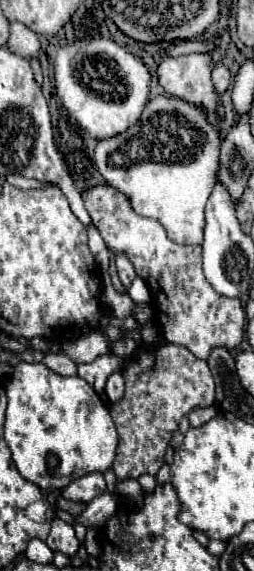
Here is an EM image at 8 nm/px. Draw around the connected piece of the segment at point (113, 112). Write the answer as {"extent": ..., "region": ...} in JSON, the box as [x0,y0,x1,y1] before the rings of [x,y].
{"extent":[56,39,150,139],"region":[[[110,39],[66,45],[56,55],[56,95],[78,125],[96,139],[118,135],[140,119],[148,101],[148,85],[150,73],[144,63]]]}

